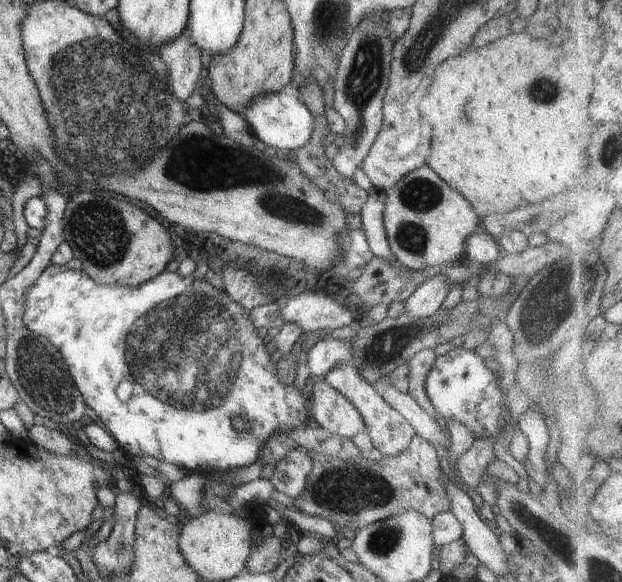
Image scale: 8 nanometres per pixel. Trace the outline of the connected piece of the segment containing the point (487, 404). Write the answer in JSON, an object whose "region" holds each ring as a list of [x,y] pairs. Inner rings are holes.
{"region":[[[456,346],[445,355],[435,358],[433,367],[425,379],[425,393],[432,403],[434,414],[443,419],[457,419],[476,436],[495,439],[501,427],[503,409],[501,409],[501,387],[505,379],[499,379],[485,365],[482,357],[473,350]]]}

